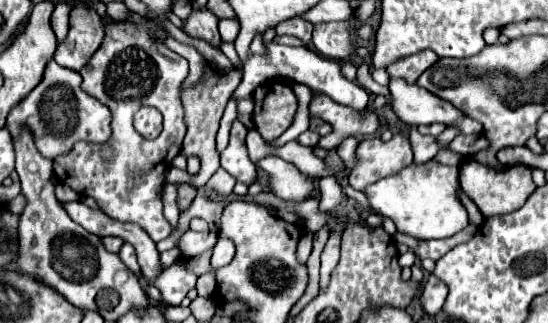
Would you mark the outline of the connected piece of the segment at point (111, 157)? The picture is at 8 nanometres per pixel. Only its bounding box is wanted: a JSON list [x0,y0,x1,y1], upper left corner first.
[54,26,188,243]

